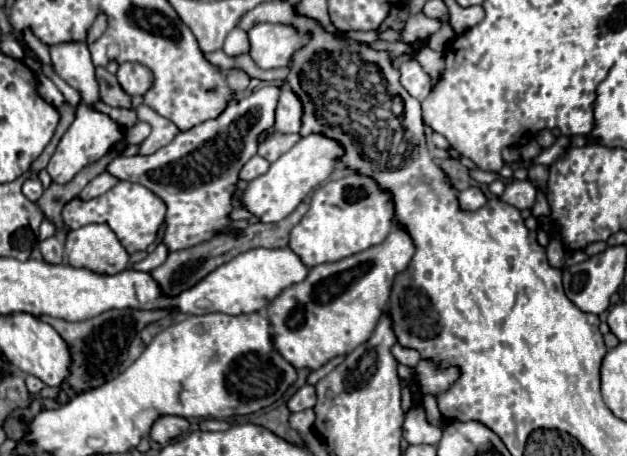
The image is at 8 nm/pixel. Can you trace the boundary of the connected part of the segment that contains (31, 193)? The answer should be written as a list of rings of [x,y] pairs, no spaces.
[[[27,178],[27,180],[23,182],[23,194],[25,194],[29,200],[37,202],[37,200],[41,198],[41,194],[43,194],[43,186],[41,186],[39,178]]]

